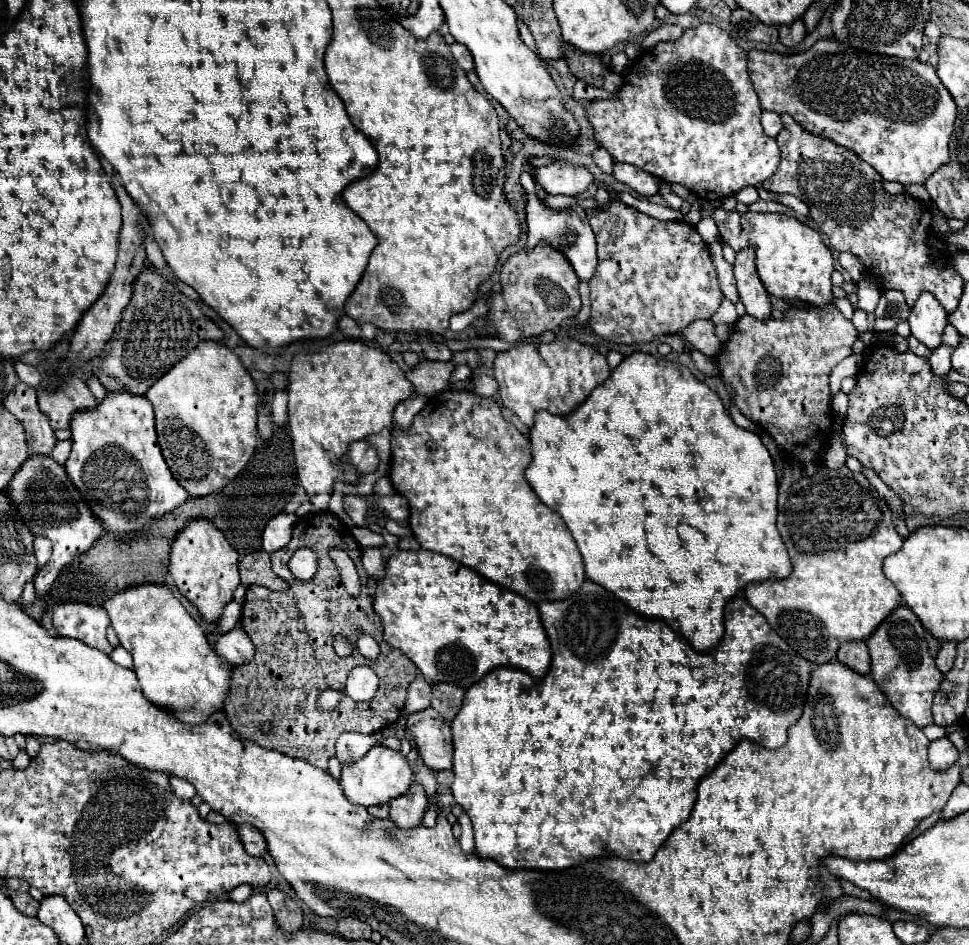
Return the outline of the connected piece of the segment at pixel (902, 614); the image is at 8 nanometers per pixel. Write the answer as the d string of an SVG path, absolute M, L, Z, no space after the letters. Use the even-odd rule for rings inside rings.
M898 605L888 619L884 619L876 631L866 639L872 669L870 675L878 683L878 687L886 693L888 701L896 711L908 719L912 719L920 729L932 725L932 699L942 683L942 671L938 671L934 657L930 655L926 629L914 611L906 605Z

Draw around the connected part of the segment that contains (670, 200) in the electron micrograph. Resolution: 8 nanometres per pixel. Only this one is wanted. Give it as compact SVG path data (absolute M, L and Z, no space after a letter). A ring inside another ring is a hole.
M662 185L662 187L658 189L658 193L666 199L666 203L668 203L672 209L680 209L680 207L682 207L682 203L684 203L684 199L682 199L682 197L678 197L678 195L674 195L666 185Z

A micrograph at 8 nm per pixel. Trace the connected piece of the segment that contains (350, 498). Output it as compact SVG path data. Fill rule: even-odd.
M346 495L344 497L344 511L350 515L350 519L356 523L356 525L364 525L366 523L366 511L368 511L368 503L364 501L364 497L358 497L358 495Z

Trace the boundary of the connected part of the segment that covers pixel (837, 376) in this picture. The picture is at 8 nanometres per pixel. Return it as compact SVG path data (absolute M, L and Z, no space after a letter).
M850 355L844 361L840 361L840 365L834 367L834 371L830 375L830 391L832 391L830 399L832 401L834 401L836 393L840 391L840 381L844 377L856 377L858 371L860 371L860 367L862 367L862 357L860 355Z

